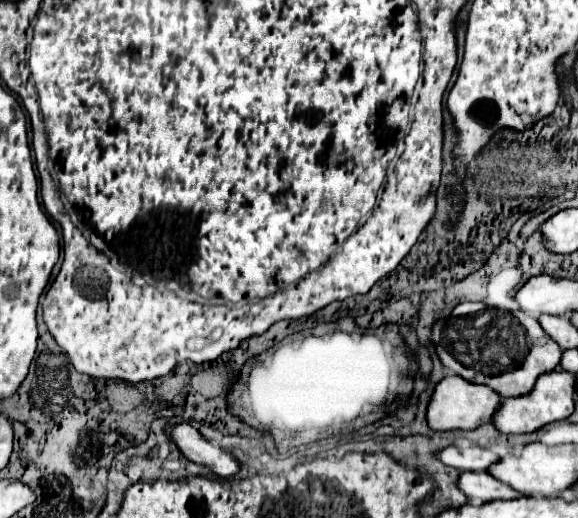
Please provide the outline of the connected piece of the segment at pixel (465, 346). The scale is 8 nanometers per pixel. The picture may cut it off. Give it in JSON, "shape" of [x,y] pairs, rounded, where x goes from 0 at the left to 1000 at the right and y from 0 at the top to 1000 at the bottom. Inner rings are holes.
{"shape":[[[837,585],[789,589],[789,597],[775,612],[751,620],[747,639],[744,639],[744,654],[751,662],[751,674],[754,674],[761,701],[772,712],[803,728],[813,739],[844,743],[865,766],[893,766],[893,763],[913,759],[924,747],[924,736],[931,732],[931,724],[962,712],[965,697],[969,697],[969,670],[962,662],[955,662],[955,654],[948,654],[948,647],[941,647],[934,624],[924,612],[913,612],[903,600],[886,604],[875,597],[844,593]]]}

